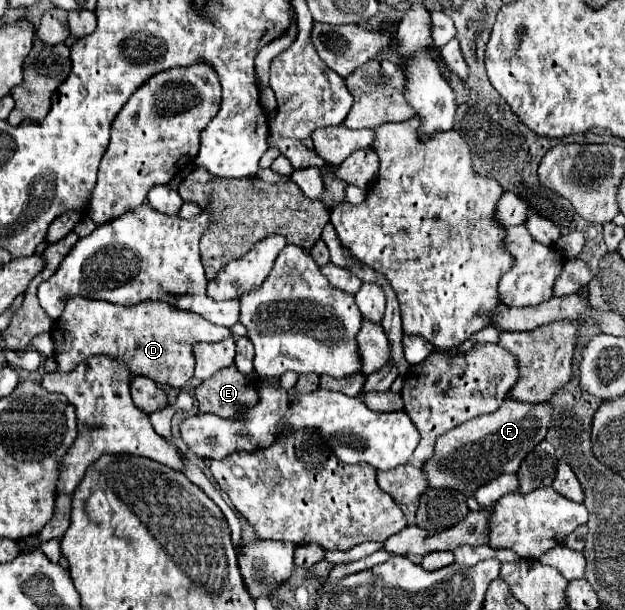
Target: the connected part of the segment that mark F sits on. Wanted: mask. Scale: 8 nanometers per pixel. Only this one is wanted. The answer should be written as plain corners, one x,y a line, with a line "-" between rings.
506,399
498,411
466,421
464,425
448,431
436,441
434,459
426,461
422,469
428,475
430,487
448,487
472,495
478,487
492,481
502,473
516,473
522,459
532,451
548,433
552,419
550,403
518,403

